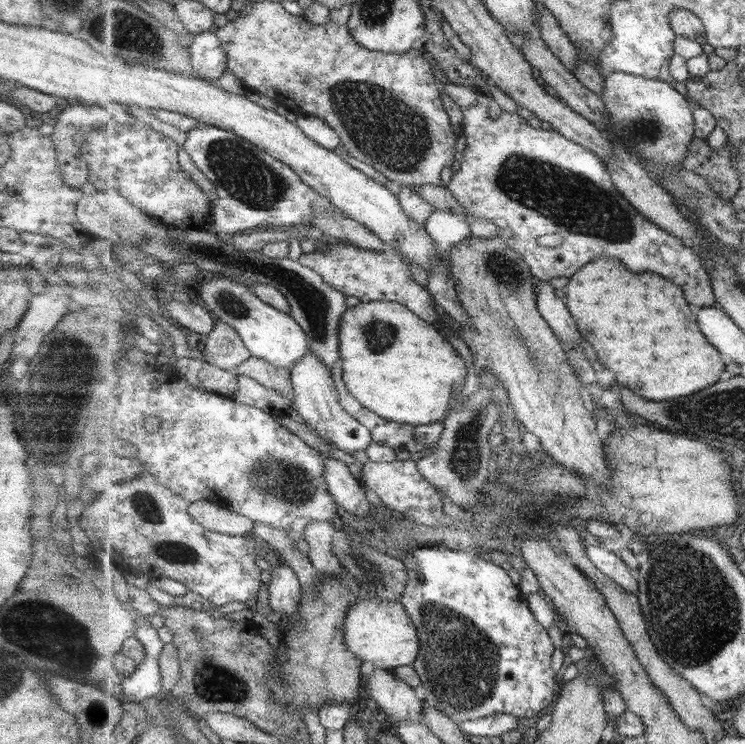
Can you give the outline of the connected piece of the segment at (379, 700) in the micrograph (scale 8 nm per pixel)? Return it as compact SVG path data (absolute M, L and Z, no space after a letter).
M375 668L368 676L365 689L368 692L371 700L374 700L378 707L393 721L399 720L416 720L419 719L423 712L424 701L421 702L415 694L415 690L397 678L393 669Z

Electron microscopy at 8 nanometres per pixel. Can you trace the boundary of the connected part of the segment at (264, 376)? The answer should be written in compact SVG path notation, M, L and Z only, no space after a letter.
M252 356L247 362L240 364L236 373L238 376L249 376L257 382L267 386L267 388L276 390L289 397L294 402L294 388L291 382L291 373L286 368L281 368L263 360Z

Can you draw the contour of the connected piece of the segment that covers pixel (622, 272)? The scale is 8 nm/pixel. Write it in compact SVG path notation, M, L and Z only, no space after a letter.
M597 257L581 268L567 286L567 306L571 308L579 330L595 346L605 368L617 374L617 380L647 400L673 400L705 390L726 378L725 362L719 350L699 330L695 312L698 307L685 300L684 290L656 272L631 272L619 259Z

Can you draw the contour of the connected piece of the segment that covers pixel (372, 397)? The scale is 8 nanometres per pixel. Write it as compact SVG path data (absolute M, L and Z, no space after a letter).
M360 302L349 307L340 320L339 340L344 384L365 408L387 420L414 427L444 420L453 405L451 396L455 386L461 386L467 376L465 358L459 356L437 324L423 320L398 302Z

